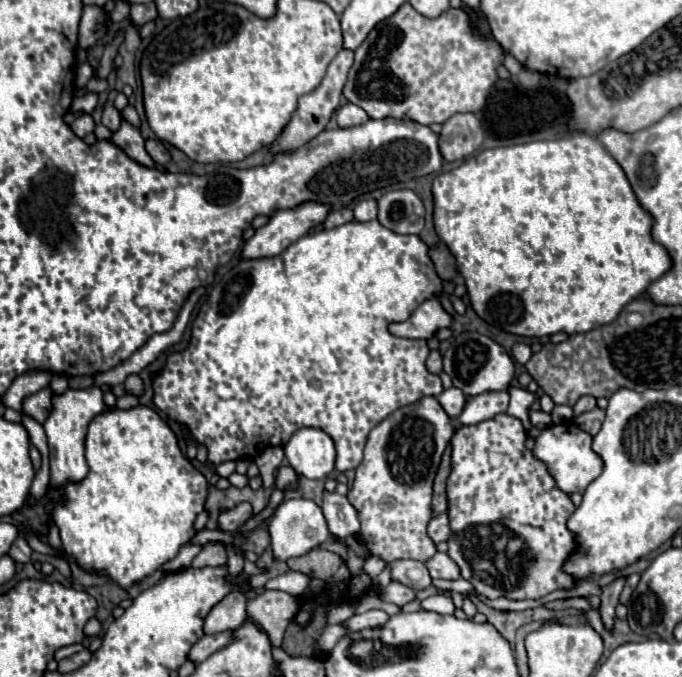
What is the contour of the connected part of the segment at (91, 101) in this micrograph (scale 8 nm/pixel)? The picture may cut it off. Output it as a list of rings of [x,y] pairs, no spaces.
[[[87,93],[85,97],[74,97],[70,111],[73,113],[84,112],[91,114],[97,106],[97,95]]]

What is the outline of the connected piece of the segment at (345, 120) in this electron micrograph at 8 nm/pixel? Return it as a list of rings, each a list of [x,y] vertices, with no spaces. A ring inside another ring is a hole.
[[[347,103],[347,105],[343,105],[343,107],[337,111],[337,123],[339,123],[339,127],[361,125],[361,123],[365,123],[367,119],[369,119],[369,115],[367,115],[361,107],[357,107],[357,105],[353,105],[353,103]]]

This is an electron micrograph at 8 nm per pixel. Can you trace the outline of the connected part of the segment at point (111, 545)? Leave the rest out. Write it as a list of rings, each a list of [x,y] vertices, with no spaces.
[[[151,407],[105,409],[95,415],[87,431],[89,473],[77,483],[61,485],[61,497],[55,501],[51,517],[61,531],[61,543],[83,569],[101,569],[121,587],[145,579],[193,537],[193,521],[203,511],[207,497],[205,477],[183,457],[177,437],[165,419]]]

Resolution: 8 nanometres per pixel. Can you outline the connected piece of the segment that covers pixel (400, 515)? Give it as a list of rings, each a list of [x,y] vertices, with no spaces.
[[[435,397],[397,409],[369,433],[365,459],[355,469],[355,481],[347,493],[349,503],[359,511],[361,543],[367,553],[383,557],[389,565],[399,559],[427,561],[437,551],[427,535],[427,523],[433,517],[431,485],[451,435],[451,417]]]

